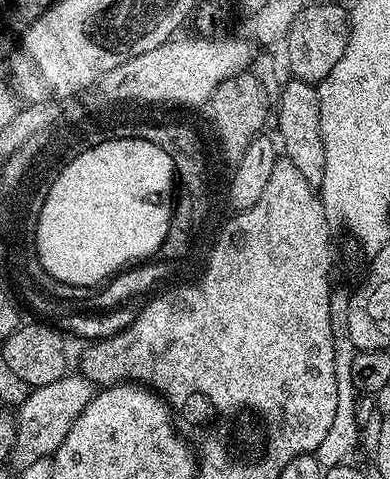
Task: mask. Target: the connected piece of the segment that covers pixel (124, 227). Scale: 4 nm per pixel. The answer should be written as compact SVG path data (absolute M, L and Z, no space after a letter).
M107 141L104 147L88 149L87 155L74 156L71 164L65 165L65 170L57 177L55 187L49 189L47 207L43 207L40 220L37 221L35 243L41 265L56 283L68 283L71 287L94 288L95 283L102 284L104 281L110 280L116 273L122 272L128 265L134 264L135 258L139 258L137 259L139 261L146 260L151 257L151 247L155 243L159 243L163 230L169 229L173 208L173 192L176 187L177 176L174 163L169 159L169 154L155 144L141 145L141 141Z

